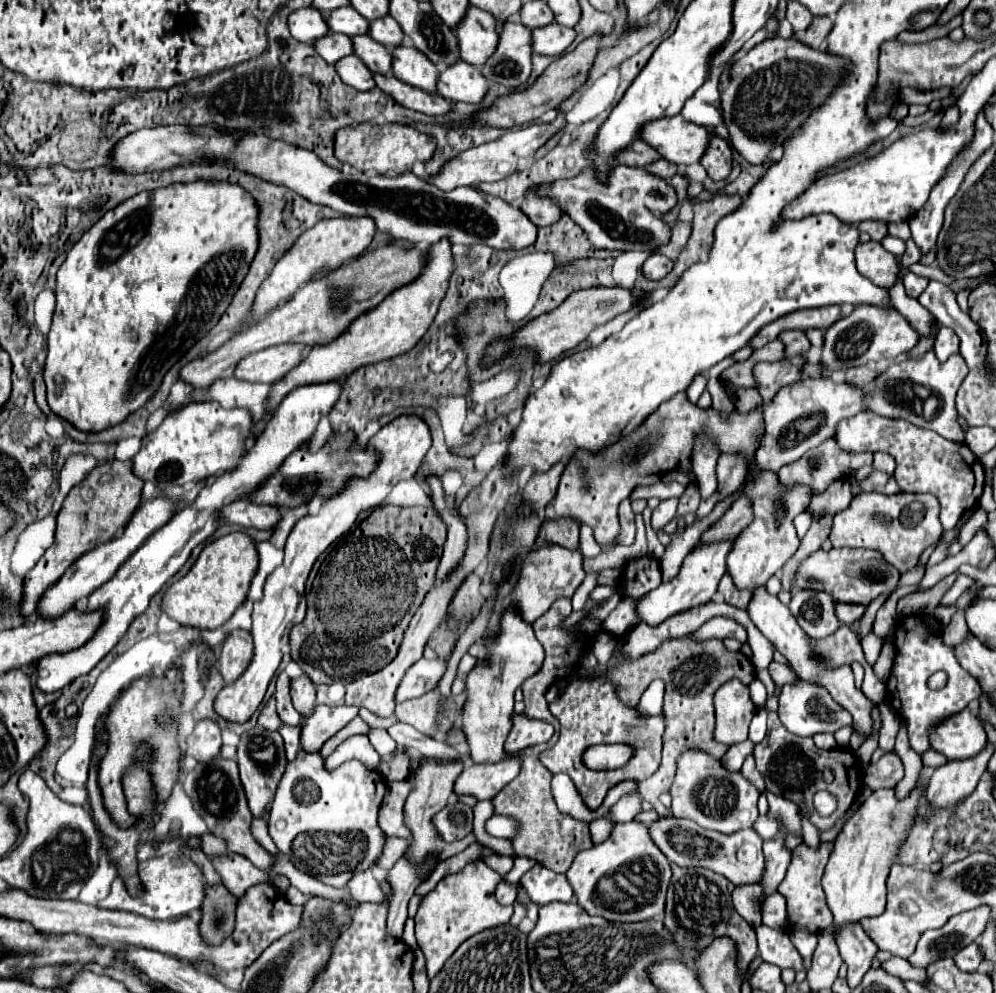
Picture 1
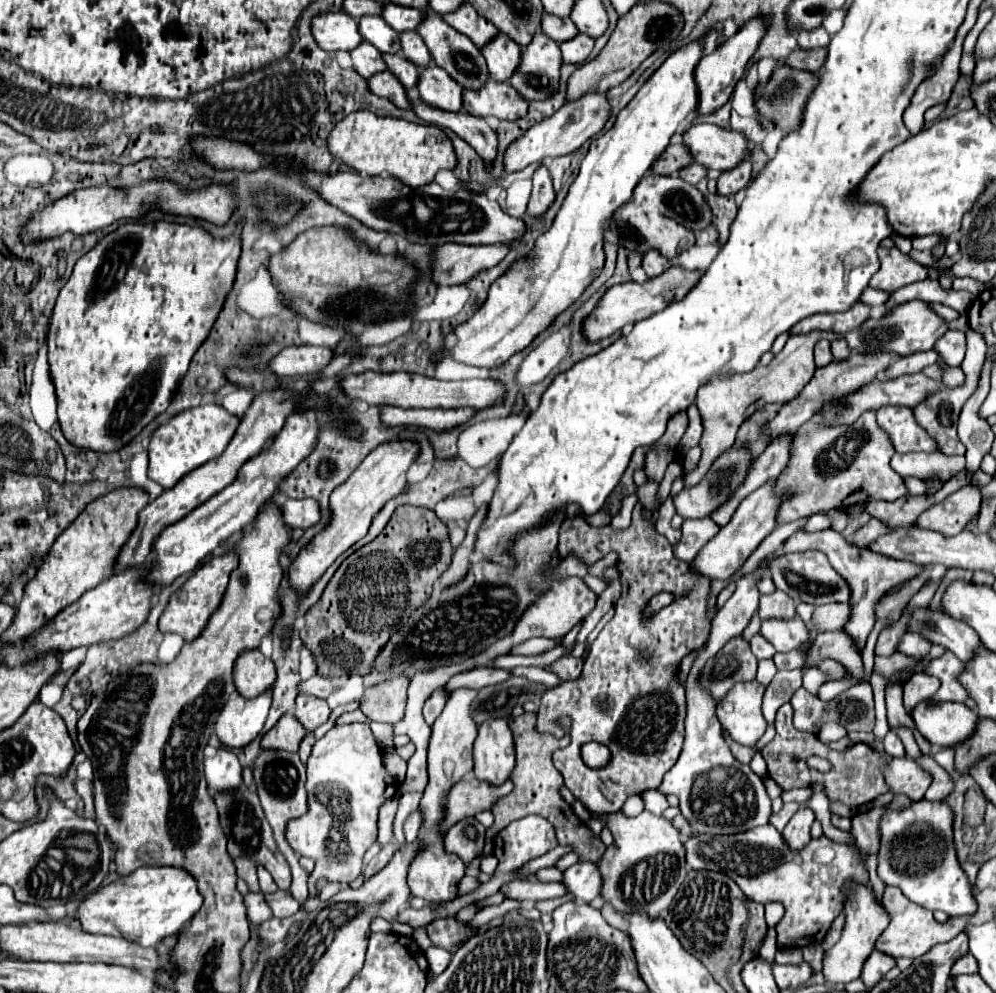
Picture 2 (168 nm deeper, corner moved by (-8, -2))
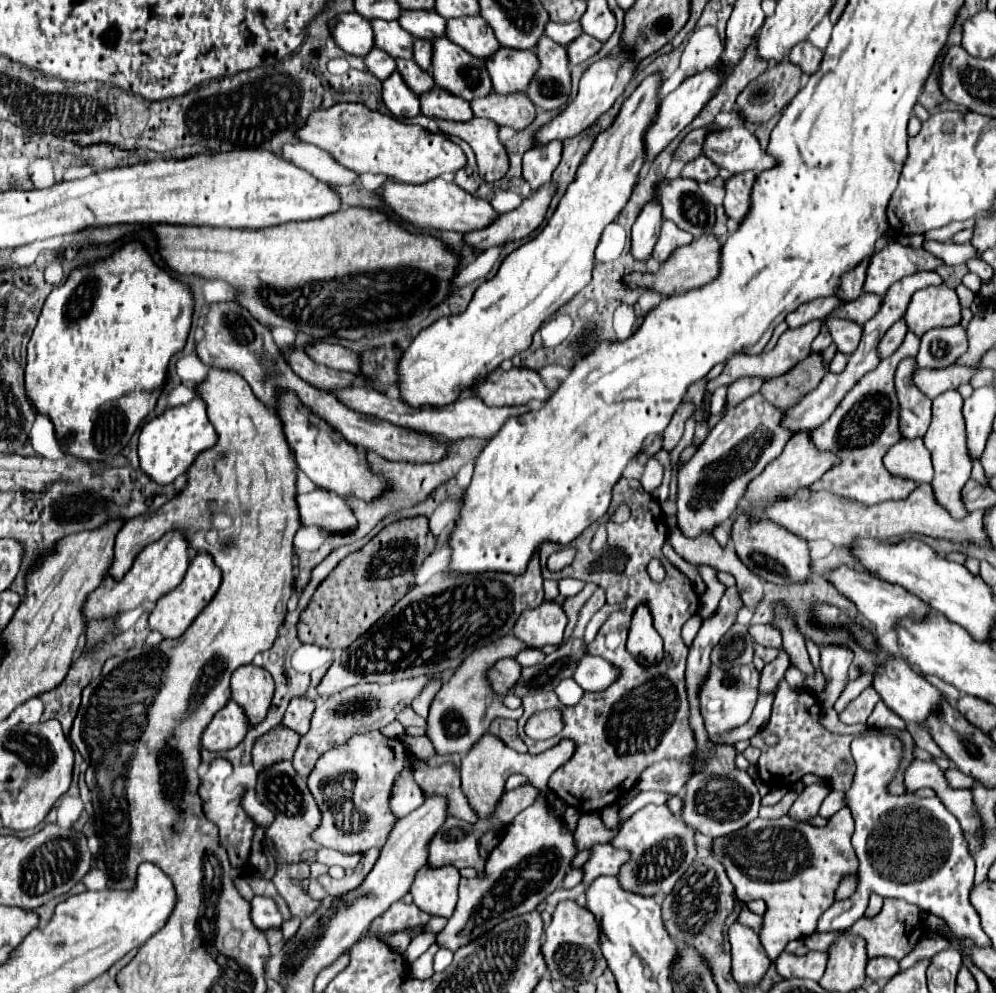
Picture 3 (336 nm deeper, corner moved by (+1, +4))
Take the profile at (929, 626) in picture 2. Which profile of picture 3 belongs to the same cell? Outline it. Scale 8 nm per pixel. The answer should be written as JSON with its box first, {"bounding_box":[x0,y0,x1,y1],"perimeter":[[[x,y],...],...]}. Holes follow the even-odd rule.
{"bounding_box":[825,565,929,653],"perimeter":[[[841,565],[833,571],[825,573],[825,581],[829,581],[843,597],[847,597],[857,611],[871,621],[871,625],[875,625],[879,643],[884,653],[899,653],[897,645],[897,635],[895,633],[895,623],[901,617],[913,617],[913,619],[921,619],[929,613],[929,607],[925,607],[921,603],[921,599],[913,599],[913,595],[909,595],[909,591],[901,591],[901,587],[893,587],[891,583],[881,583],[879,579],[873,579],[873,575],[865,573],[865,571],[857,571],[851,569],[847,565]]]}

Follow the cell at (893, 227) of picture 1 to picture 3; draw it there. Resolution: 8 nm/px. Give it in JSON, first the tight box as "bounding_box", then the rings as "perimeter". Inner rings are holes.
{"bounding_box":[925,218,975,241],"perimeter":[[[975,218],[962,222],[949,223],[949,225],[941,227],[941,229],[927,231],[927,233],[925,233],[925,239],[927,239],[927,241],[929,241],[929,239],[933,239],[933,241],[949,241],[957,231],[961,231],[961,229],[971,229],[974,224]]]}

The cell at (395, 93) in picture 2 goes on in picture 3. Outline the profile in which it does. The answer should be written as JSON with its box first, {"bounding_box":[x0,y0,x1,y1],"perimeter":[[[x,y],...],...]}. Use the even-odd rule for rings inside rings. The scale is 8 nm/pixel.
{"bounding_box":[383,71,421,119],"perimeter":[[[397,71],[383,81],[383,101],[389,107],[389,111],[399,119],[411,119],[421,113],[419,97],[413,95],[413,91],[409,91],[409,87]]]}

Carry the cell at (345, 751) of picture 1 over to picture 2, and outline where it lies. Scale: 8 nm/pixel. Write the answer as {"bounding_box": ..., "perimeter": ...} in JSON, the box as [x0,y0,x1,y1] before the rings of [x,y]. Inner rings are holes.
{"bounding_box":[382,747,406,779],"perimeter":[[[386,747],[386,749],[384,749],[384,753],[382,753],[382,763],[384,763],[386,771],[388,771],[392,777],[402,779],[402,777],[406,775],[406,761],[402,761],[392,747]]]}

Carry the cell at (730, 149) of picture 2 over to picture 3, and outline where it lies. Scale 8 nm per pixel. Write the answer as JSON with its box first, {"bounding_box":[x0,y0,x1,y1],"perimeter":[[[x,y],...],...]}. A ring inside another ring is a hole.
{"bounding_box":[703,125,777,175],"perimeter":[[[745,125],[719,129],[707,135],[703,153],[713,159],[719,167],[731,171],[733,175],[743,171],[767,171],[777,165],[777,159],[769,155],[755,137],[753,129]]]}

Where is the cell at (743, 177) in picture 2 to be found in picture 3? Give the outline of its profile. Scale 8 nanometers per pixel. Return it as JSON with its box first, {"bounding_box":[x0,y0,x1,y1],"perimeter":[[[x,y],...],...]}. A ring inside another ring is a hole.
{"bounding_box":[725,171,755,223],"perimeter":[[[745,171],[745,175],[733,175],[725,185],[725,213],[735,223],[741,223],[751,207],[751,187],[755,183],[755,173]]]}

